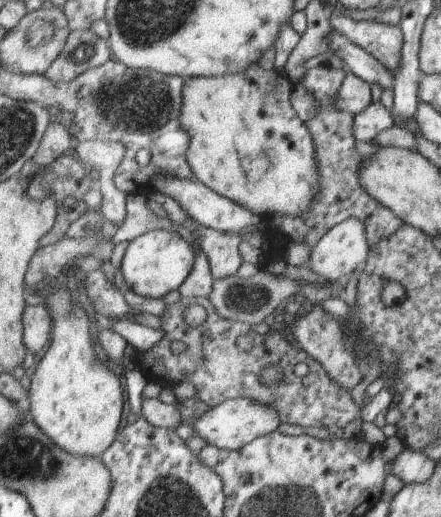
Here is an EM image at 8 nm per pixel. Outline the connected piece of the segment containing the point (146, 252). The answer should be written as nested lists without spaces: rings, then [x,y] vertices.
[[[151,231],[130,242],[122,257],[122,276],[129,289],[149,298],[167,296],[169,291],[179,291],[188,280],[195,264],[191,246],[176,232]]]

